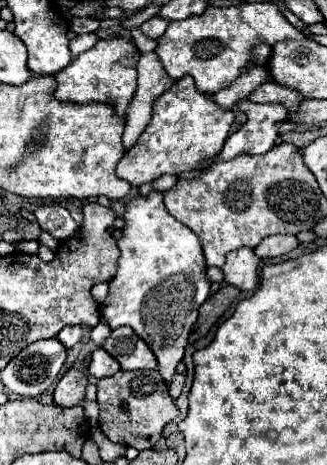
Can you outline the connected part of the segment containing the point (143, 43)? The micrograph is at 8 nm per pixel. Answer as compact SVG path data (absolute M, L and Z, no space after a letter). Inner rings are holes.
M130 28L130 36L132 36L132 40L134 40L134 44L136 44L136 48L138 48L140 52L156 50L156 46L158 46L158 42L156 42L156 40L146 38L138 28Z

